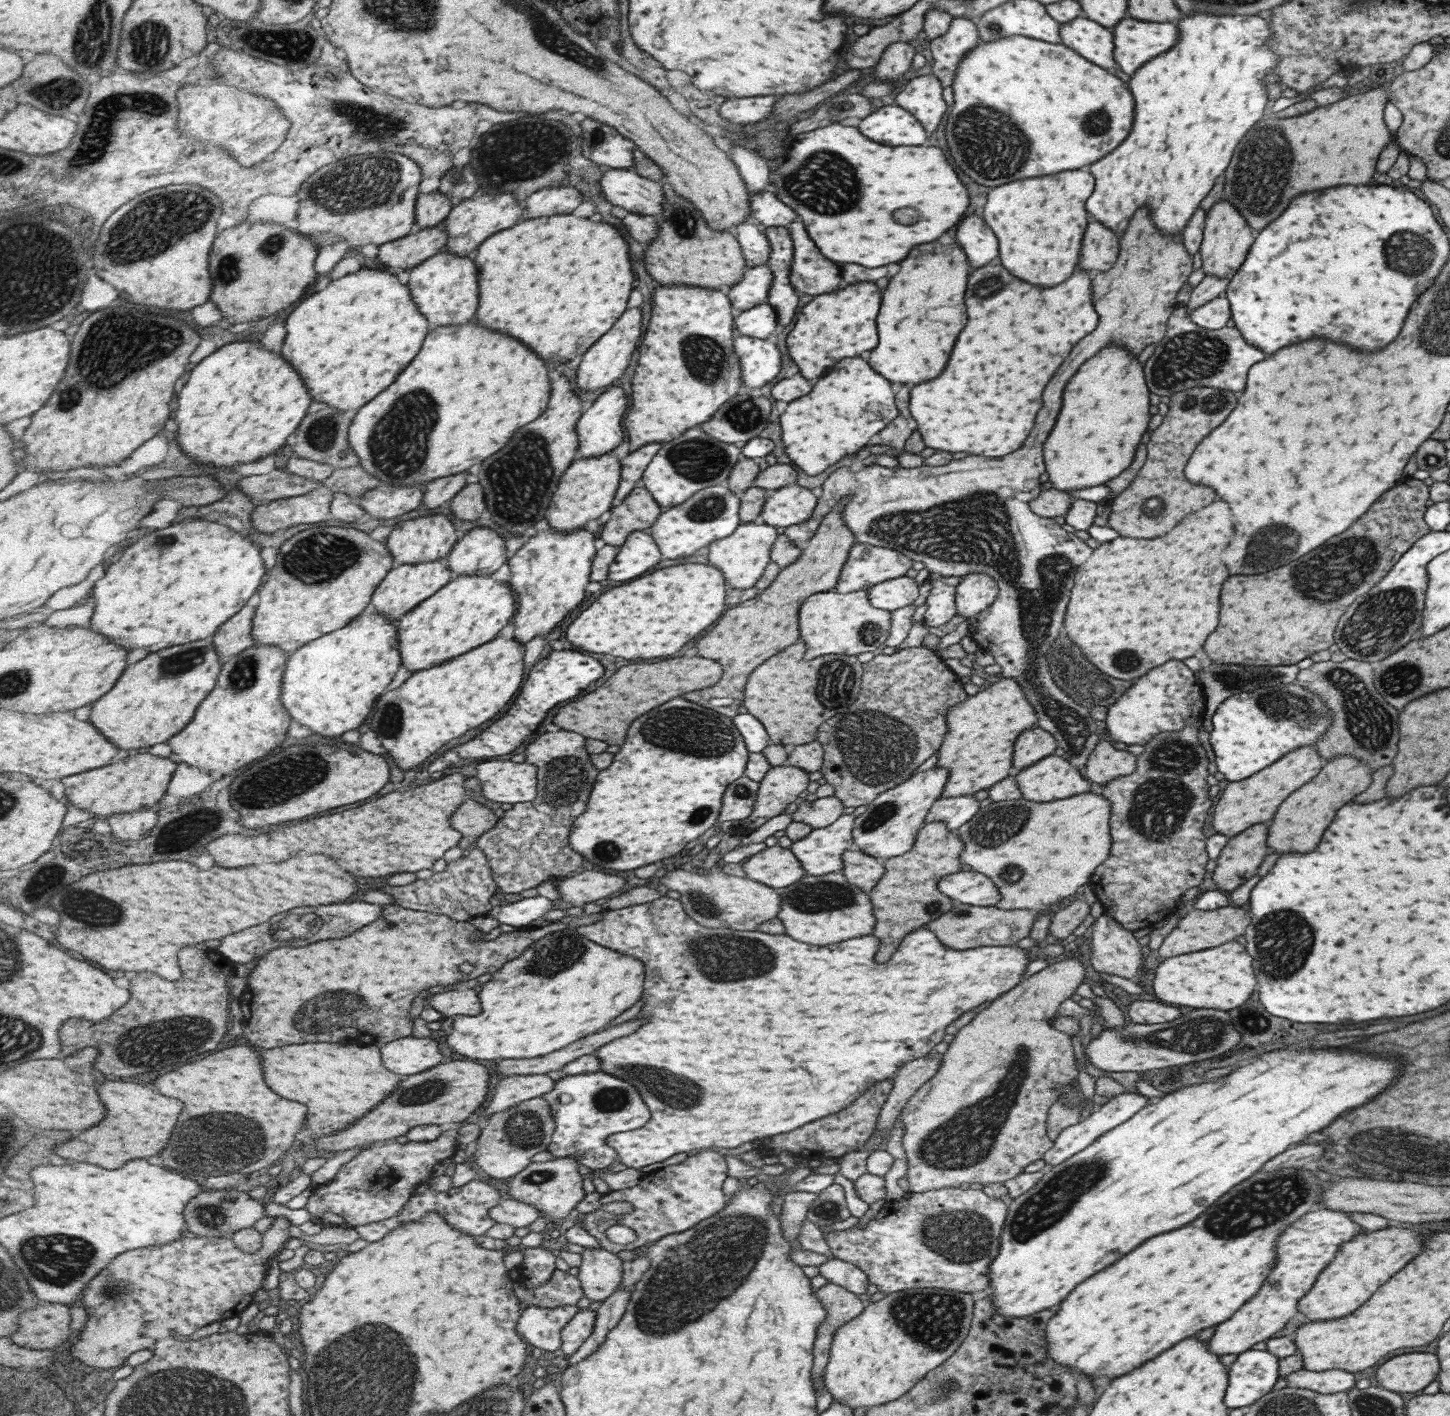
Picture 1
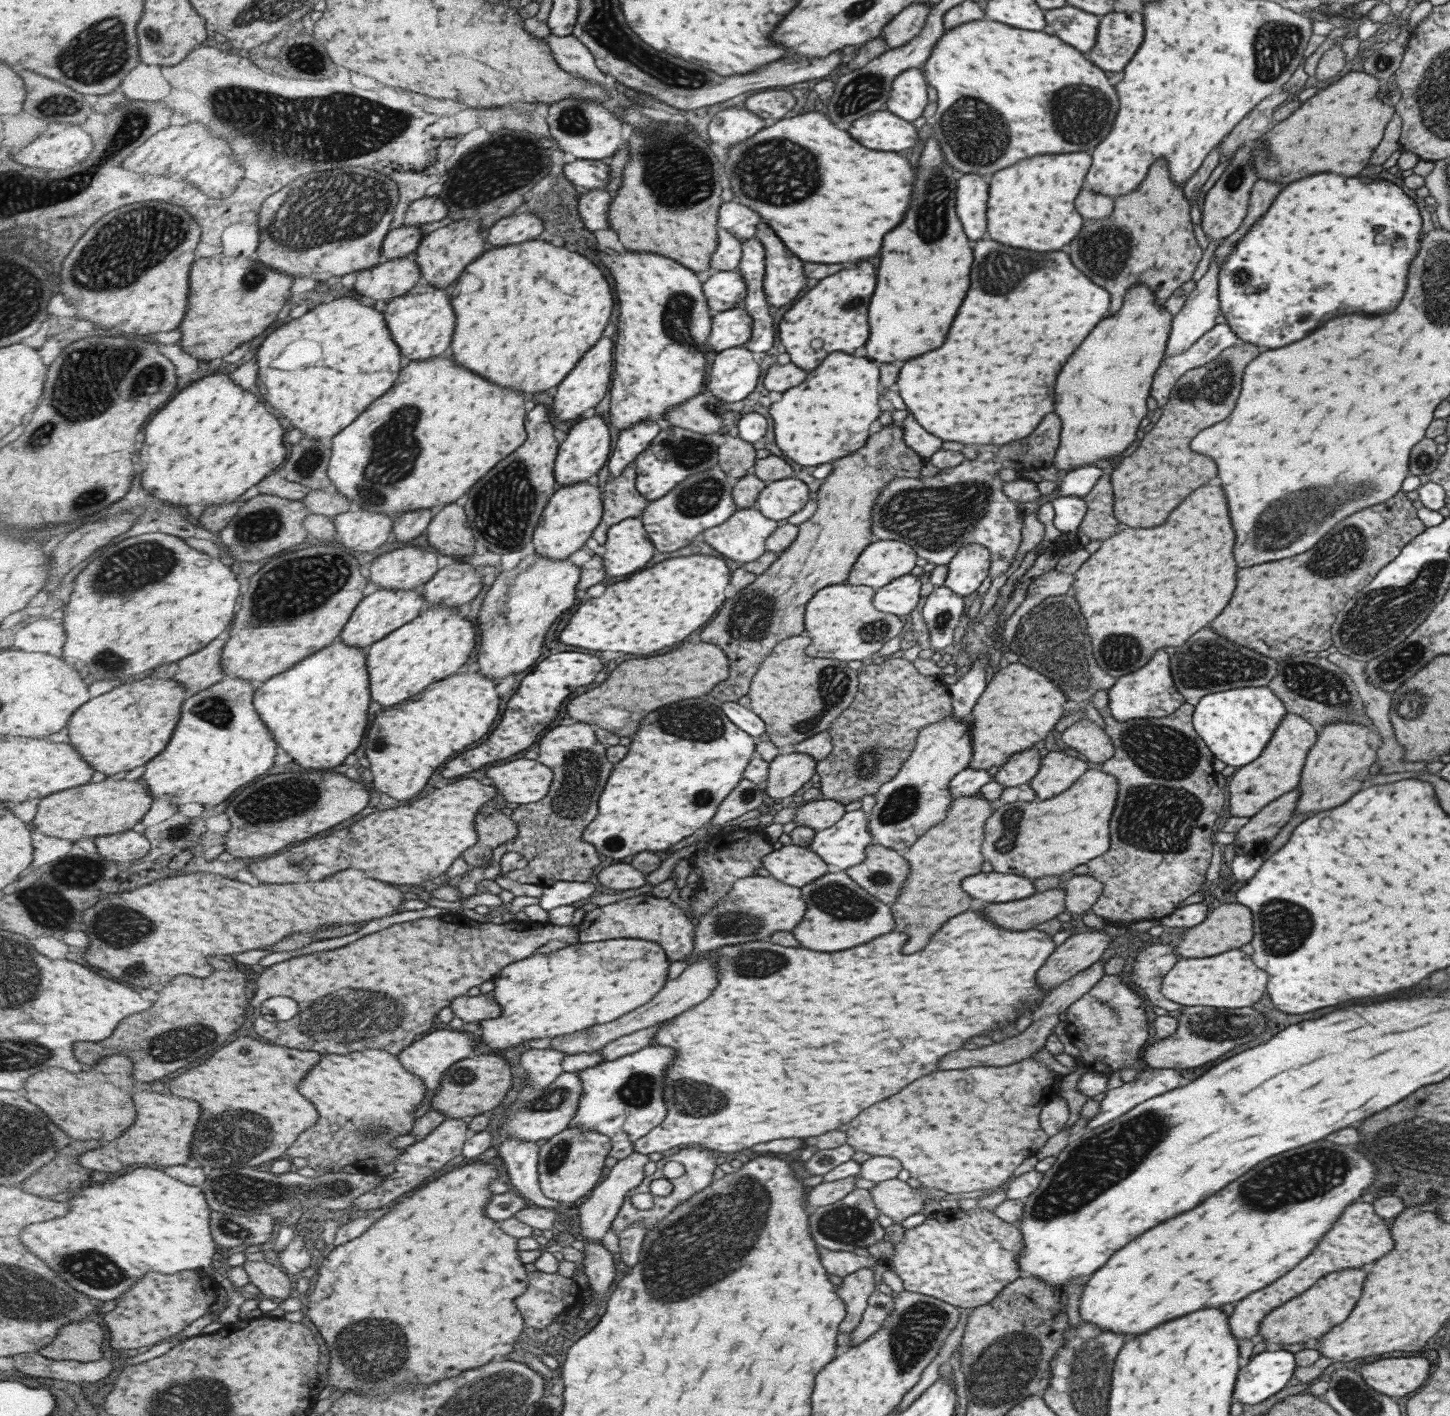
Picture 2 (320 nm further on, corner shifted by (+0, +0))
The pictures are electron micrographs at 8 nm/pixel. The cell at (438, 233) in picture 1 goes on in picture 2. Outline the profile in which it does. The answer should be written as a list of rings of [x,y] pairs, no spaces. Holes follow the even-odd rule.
[[[409,254],[359,271],[353,286],[367,300],[388,304],[413,290],[422,278],[423,270],[420,269],[419,261],[415,254]]]

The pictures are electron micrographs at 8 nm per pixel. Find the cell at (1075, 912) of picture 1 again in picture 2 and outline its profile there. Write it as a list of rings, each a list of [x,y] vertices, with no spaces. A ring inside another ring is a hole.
[[[1073,876],[1066,880],[1064,888],[1065,913],[1085,914],[1102,893],[1102,884],[1093,876]]]

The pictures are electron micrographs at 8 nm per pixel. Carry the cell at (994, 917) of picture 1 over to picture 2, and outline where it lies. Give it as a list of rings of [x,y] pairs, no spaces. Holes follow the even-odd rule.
[[[1049,889],[1017,902],[989,904],[983,912],[993,924],[1005,930],[1027,930],[1065,913],[1064,890]]]

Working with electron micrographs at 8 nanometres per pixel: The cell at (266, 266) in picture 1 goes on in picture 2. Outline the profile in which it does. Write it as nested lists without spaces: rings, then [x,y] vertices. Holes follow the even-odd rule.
[[[217,252],[210,259],[197,259],[192,266],[191,272],[191,294],[187,316],[180,326],[183,332],[182,341],[179,343],[185,353],[193,355],[199,361],[211,361],[216,358],[223,358],[237,350],[239,346],[249,343],[253,338],[261,336],[279,314],[285,313],[288,309],[288,299],[295,278],[273,270],[264,262],[259,262],[257,256],[246,256],[243,254],[233,255]]]

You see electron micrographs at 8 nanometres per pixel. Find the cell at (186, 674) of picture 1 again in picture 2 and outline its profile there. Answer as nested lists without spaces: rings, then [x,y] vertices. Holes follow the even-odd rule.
[[[158,673],[147,674],[127,683],[121,682],[111,691],[92,698],[73,713],[72,720],[67,726],[70,742],[98,774],[103,773],[107,777],[120,777],[126,772],[135,770],[137,766],[146,766],[168,748],[180,721],[184,702],[189,697],[186,690],[179,679],[158,678]]]

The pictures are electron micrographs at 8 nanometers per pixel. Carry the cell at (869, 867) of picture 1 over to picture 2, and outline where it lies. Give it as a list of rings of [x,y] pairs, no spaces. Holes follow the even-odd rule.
[[[873,842],[865,847],[865,858],[856,865],[844,871],[849,879],[883,904],[895,902],[909,872],[901,852]]]

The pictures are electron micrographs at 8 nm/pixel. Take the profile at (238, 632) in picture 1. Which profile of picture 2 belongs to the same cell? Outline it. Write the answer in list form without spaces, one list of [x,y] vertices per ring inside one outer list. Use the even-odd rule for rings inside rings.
[[[231,624],[229,630],[225,630],[219,638],[204,649],[179,661],[178,669],[173,677],[179,679],[180,683],[187,688],[189,696],[211,688],[226,677],[223,654],[233,625]]]

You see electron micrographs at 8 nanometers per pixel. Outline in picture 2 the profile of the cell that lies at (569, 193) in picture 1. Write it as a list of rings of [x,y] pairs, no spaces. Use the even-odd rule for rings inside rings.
[[[520,212],[502,218],[488,230],[486,238],[487,250],[497,245],[521,244],[529,239],[535,240],[539,234],[543,234],[545,224],[543,217],[533,212]]]

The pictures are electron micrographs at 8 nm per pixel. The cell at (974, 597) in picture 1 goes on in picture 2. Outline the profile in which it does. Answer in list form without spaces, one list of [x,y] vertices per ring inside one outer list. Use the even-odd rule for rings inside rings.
[[[975,543],[965,545],[957,549],[946,567],[944,585],[966,599],[988,575],[990,554],[984,546]]]

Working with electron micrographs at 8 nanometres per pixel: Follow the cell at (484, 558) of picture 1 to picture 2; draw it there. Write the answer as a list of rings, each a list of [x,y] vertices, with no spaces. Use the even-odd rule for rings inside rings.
[[[459,559],[443,567],[432,581],[423,586],[423,593],[428,599],[428,606],[441,604],[443,607],[458,608],[477,598],[481,586],[483,580],[473,565]]]

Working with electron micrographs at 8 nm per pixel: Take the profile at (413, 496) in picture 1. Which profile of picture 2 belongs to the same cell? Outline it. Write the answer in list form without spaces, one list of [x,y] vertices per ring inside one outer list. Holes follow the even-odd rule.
[[[354,508],[334,519],[335,537],[355,552],[379,550],[393,538],[395,517],[384,512]]]

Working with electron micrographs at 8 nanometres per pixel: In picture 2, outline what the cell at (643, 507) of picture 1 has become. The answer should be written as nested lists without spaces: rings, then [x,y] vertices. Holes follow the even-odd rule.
[[[631,464],[623,470],[621,476],[612,477],[604,485],[604,518],[592,536],[599,544],[606,544],[608,532],[616,524],[625,519],[641,517],[648,508],[650,501],[636,485],[637,477],[636,465]]]

